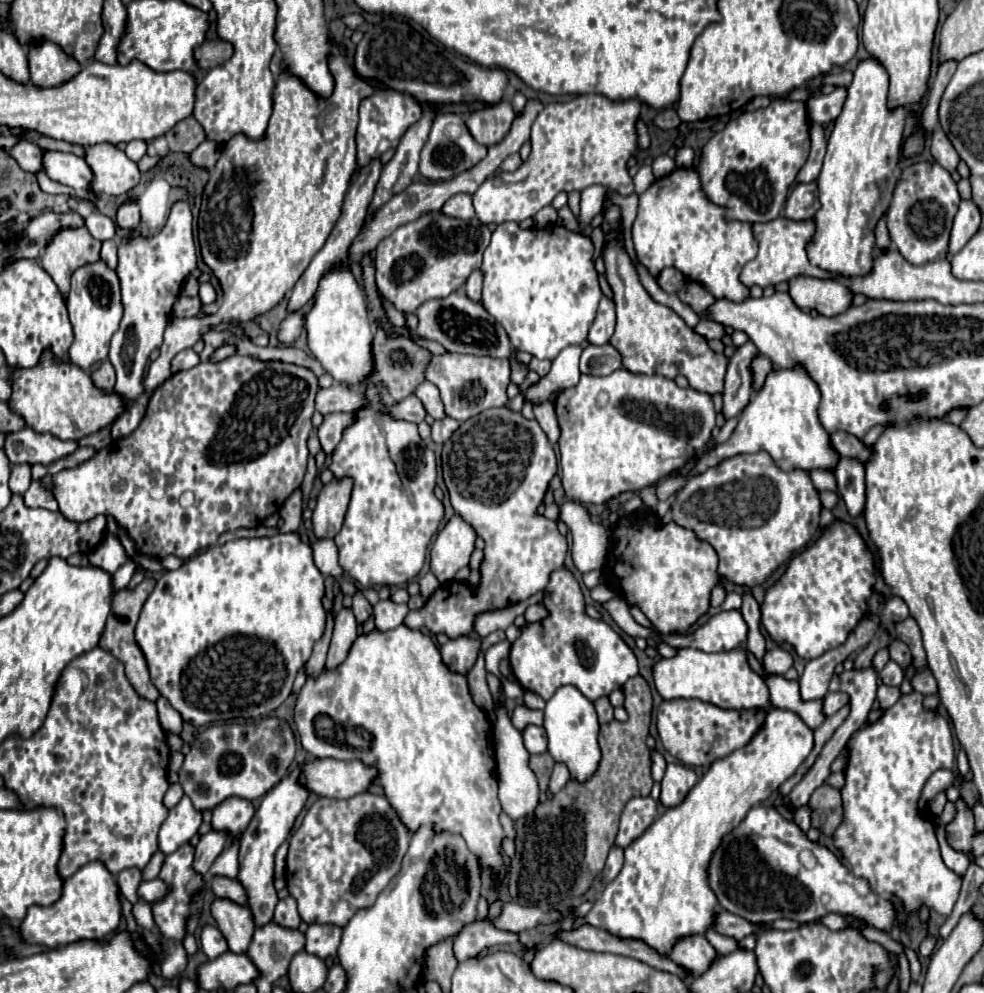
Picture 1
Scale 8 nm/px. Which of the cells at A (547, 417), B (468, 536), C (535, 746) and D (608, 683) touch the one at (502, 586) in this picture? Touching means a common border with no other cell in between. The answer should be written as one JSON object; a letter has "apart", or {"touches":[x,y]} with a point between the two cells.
{"A":{"touches":[544,433]},"B":{"touches":[467,523]},"C":"apart","D":{"touches":[550,574]}}

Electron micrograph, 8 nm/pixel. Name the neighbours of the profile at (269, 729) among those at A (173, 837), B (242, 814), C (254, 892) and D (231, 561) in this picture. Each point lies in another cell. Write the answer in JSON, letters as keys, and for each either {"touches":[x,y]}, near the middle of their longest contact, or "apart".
{"A":{"touches":[192,804]},"B":{"touches":[231,797]},"C":{"touches":[273,786]},"D":{"touches":[235,721]}}

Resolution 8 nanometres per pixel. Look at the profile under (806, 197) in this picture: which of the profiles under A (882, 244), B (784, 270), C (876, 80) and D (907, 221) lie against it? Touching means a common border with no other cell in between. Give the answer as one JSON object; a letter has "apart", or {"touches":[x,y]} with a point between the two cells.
{"A":"apart","B":{"touches":[795,220]},"C":{"touches":[818,199]},"D":"apart"}

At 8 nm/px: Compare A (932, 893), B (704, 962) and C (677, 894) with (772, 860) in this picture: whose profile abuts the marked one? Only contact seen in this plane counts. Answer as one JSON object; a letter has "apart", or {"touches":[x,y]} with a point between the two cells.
{"A":{"touches":[867,884]},"B":"apart","C":{"touches":[717,849]}}

